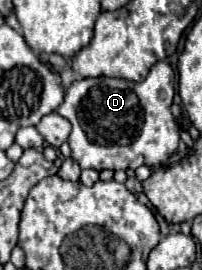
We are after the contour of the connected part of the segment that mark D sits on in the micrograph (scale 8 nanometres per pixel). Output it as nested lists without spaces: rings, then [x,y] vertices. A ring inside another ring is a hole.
[[[157,62],[143,82],[121,78],[87,78],[73,82],[57,114],[73,124],[69,136],[71,158],[91,170],[135,170],[143,164],[159,166],[175,154],[179,126],[171,114],[175,72],[167,62]]]

